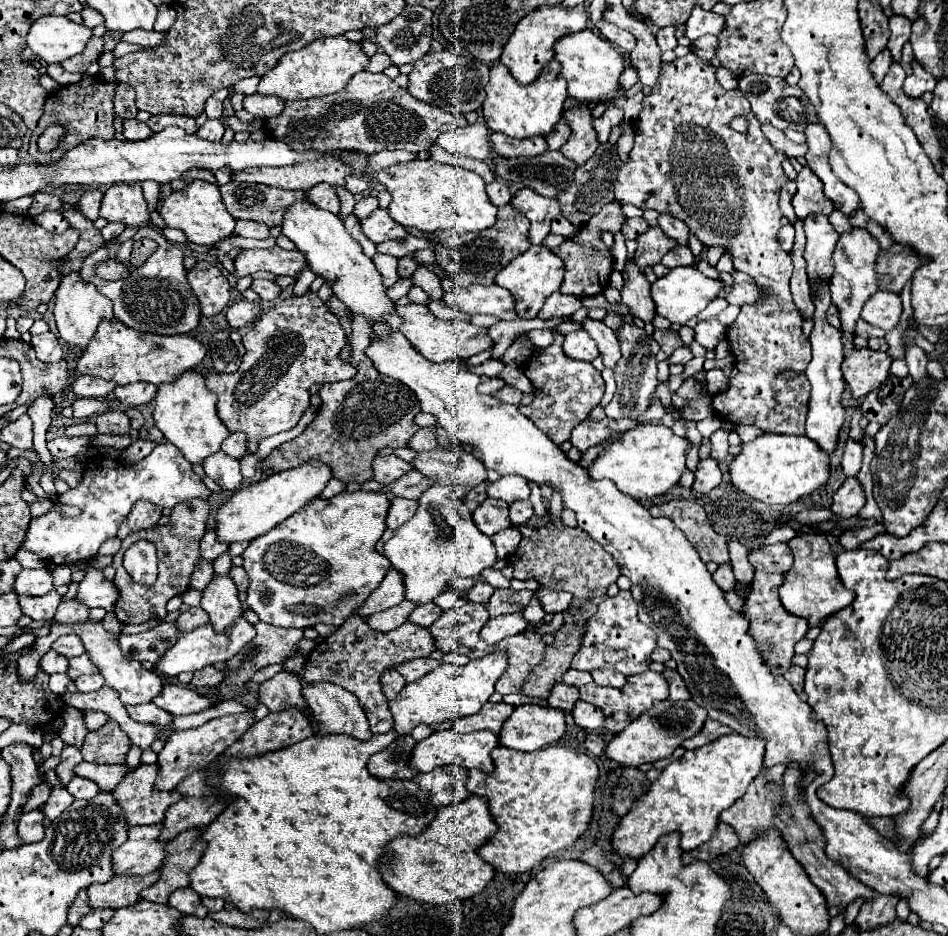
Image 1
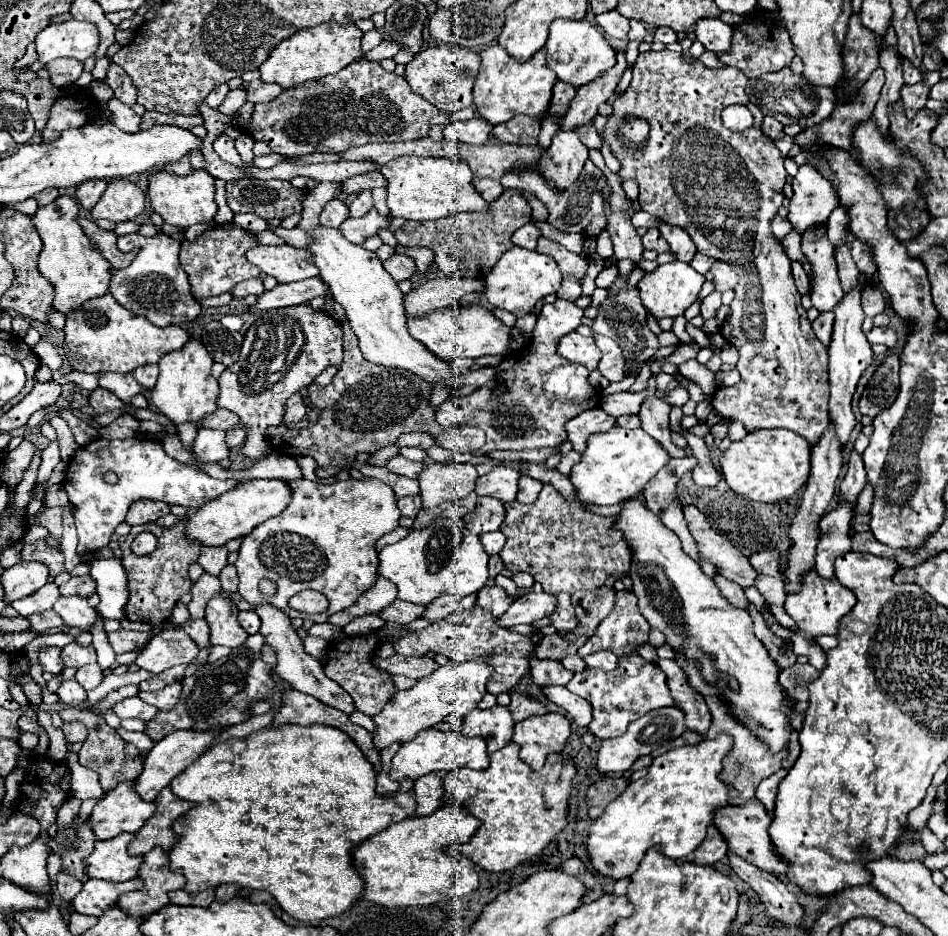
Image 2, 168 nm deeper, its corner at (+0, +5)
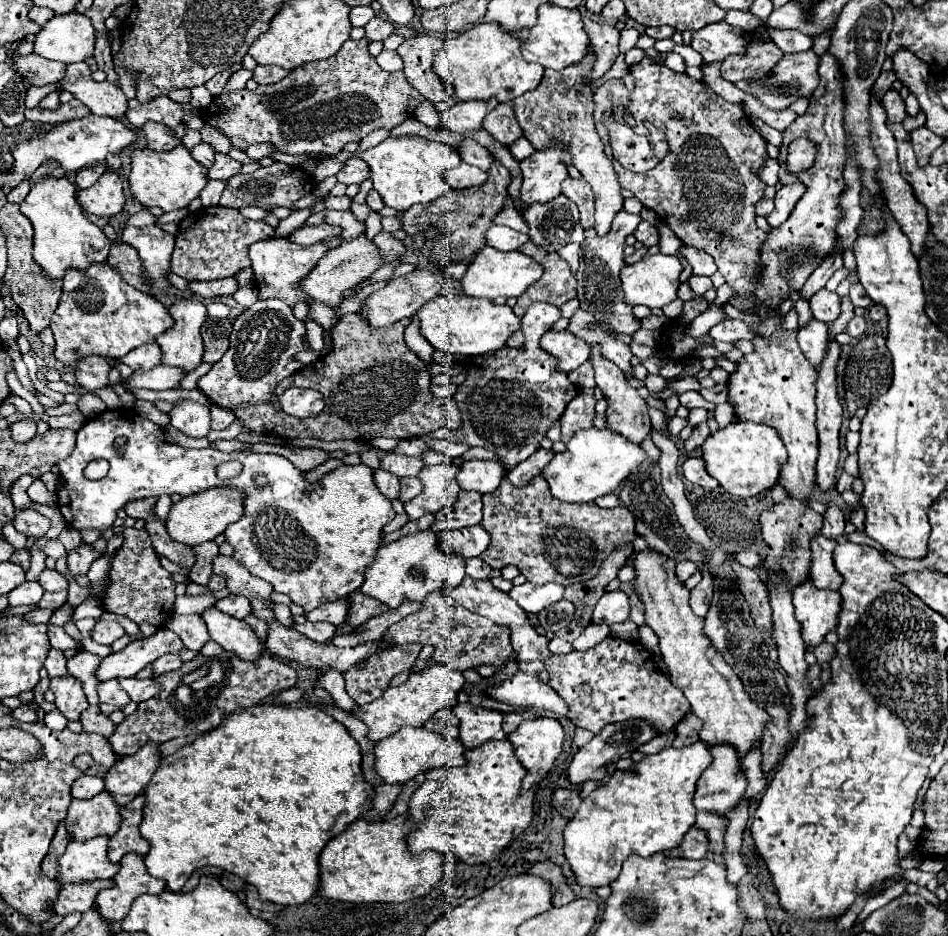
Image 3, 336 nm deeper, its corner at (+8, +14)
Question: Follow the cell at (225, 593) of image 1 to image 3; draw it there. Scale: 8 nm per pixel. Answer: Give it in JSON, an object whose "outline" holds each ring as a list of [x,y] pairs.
{"outline":[[[217,607],[205,609],[201,617],[209,627],[211,639],[243,661],[257,661],[267,651],[267,643],[259,639],[259,635],[253,633],[253,629],[245,621],[233,619],[221,613]]]}

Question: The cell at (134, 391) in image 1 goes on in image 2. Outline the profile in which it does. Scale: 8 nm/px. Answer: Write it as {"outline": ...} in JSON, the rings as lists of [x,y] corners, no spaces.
{"outline":[[[141,366],[139,370],[135,370],[135,372],[133,372],[135,380],[137,380],[145,390],[151,390],[151,388],[155,386],[157,374],[159,374],[157,366]]]}

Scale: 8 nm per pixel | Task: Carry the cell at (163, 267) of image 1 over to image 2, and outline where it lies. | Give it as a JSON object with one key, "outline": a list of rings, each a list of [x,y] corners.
{"outline":[[[159,232],[151,238],[139,236],[139,234],[127,234],[119,236],[117,246],[121,252],[131,252],[133,248],[141,248],[135,260],[123,268],[111,268],[111,282],[109,292],[113,298],[123,304],[129,312],[137,316],[145,316],[155,326],[173,326],[173,324],[185,324],[195,320],[201,314],[199,302],[191,294],[191,286],[187,280],[185,270],[179,264],[179,250],[181,242],[175,238]]]}

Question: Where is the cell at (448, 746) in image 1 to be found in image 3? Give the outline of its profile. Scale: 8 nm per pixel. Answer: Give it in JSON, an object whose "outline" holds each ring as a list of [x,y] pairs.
{"outline":[[[401,727],[391,737],[385,737],[375,743],[375,755],[377,755],[375,769],[383,777],[383,781],[403,785],[427,769],[447,767],[447,765],[463,765],[465,763],[463,753],[465,753],[465,749],[463,749],[461,741],[445,741],[443,737],[437,737],[435,733],[431,733],[423,727],[421,729]]]}

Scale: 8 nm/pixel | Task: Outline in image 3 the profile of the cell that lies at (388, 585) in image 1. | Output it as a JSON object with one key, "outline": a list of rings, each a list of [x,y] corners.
{"outline":[[[341,599],[341,601],[331,601],[327,605],[319,605],[317,609],[305,613],[305,617],[313,623],[325,621],[325,623],[339,627],[339,625],[345,623],[345,617],[347,617],[347,601]]]}

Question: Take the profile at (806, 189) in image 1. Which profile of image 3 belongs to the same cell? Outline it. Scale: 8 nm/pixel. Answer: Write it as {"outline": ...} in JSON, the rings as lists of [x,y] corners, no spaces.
{"outline":[[[791,183],[791,185],[785,185],[777,191],[775,195],[775,211],[769,213],[765,219],[769,223],[769,227],[779,227],[787,221],[787,217],[791,215],[795,203],[799,201],[799,197],[803,195],[805,191],[805,185],[803,183]]]}

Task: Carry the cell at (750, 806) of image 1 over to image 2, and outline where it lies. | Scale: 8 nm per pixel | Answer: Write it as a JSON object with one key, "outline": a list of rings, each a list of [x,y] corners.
{"outline":[[[677,654],[677,664],[685,670],[685,674],[687,674],[687,678],[689,678],[689,684],[691,684],[697,692],[701,692],[701,694],[705,696],[705,700],[707,700],[709,712],[711,712],[711,716],[713,716],[713,722],[711,722],[711,726],[709,726],[709,732],[727,732],[727,734],[731,734],[731,736],[735,738],[735,744],[733,744],[731,754],[723,760],[723,768],[725,768],[725,770],[723,770],[723,778],[737,790],[737,796],[731,798],[729,804],[741,806],[741,804],[745,804],[747,800],[755,798],[757,786],[759,786],[759,782],[761,782],[763,778],[775,774],[775,772],[781,768],[781,760],[787,756],[787,752],[783,750],[783,752],[779,752],[779,754],[771,754],[769,748],[767,748],[765,744],[761,744],[745,726],[741,726],[735,716],[731,718],[731,714],[727,712],[725,704],[723,704],[721,698],[719,698],[719,690],[717,690],[717,688],[711,688],[709,684],[705,684],[705,680],[703,680],[701,674],[699,674],[699,670],[697,670],[695,666],[687,664],[683,654]]]}

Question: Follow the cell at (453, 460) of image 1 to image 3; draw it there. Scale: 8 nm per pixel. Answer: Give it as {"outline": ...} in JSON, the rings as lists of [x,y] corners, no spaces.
{"outline":[[[433,465],[433,471],[427,467],[427,485],[423,485],[423,491],[417,497],[405,503],[409,521],[417,521],[425,513],[437,513],[439,509],[453,505],[459,495],[457,471],[457,465]]]}

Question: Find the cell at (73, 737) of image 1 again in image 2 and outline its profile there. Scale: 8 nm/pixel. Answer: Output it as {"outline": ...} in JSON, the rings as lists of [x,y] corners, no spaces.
{"outline":[[[63,680],[63,684],[57,690],[59,700],[69,706],[69,708],[79,708],[79,710],[91,710],[87,706],[87,692],[79,686],[79,682],[73,680]]]}

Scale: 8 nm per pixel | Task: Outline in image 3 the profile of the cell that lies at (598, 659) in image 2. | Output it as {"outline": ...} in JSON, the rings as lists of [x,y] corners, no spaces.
{"outline":[[[589,623],[583,633],[573,641],[573,647],[583,651],[583,649],[589,649],[597,643],[601,643],[605,637],[609,635],[609,627],[607,625],[595,625],[595,623]]]}

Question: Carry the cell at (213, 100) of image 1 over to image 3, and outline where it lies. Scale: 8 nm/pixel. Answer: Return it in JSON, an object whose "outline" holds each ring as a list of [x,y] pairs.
{"outline":[[[227,69],[227,71],[221,71],[221,73],[217,73],[215,77],[211,77],[211,79],[205,83],[205,87],[211,91],[211,95],[219,95],[219,93],[223,91],[223,87],[227,85],[229,77],[231,77],[231,71],[229,71],[229,69]]]}

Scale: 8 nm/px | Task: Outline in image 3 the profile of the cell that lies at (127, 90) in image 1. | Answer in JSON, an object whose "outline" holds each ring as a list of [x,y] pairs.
{"outline":[[[97,33],[97,43],[95,43],[95,53],[93,53],[93,59],[97,63],[97,67],[107,75],[107,81],[109,83],[117,83],[117,73],[113,71],[113,65],[111,65],[111,49],[109,49],[109,39],[103,35],[103,33]]]}

